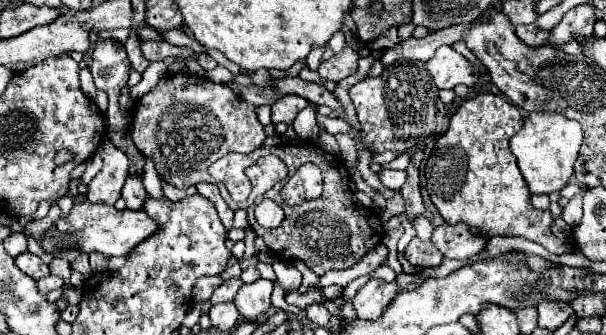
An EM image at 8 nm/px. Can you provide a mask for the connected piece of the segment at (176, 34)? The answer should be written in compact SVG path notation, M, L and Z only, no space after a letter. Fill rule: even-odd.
M175 29L175 31L167 31L167 33L161 33L167 41L171 41L173 45L187 45L191 47L195 53L207 52L207 50L198 43L193 37L185 35L181 29Z

